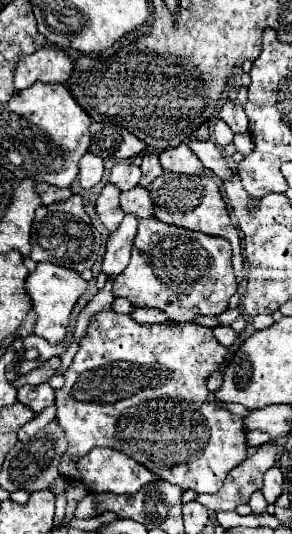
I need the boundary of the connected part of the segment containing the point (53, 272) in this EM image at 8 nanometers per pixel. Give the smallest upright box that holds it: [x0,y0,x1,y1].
[27,263,87,345]

